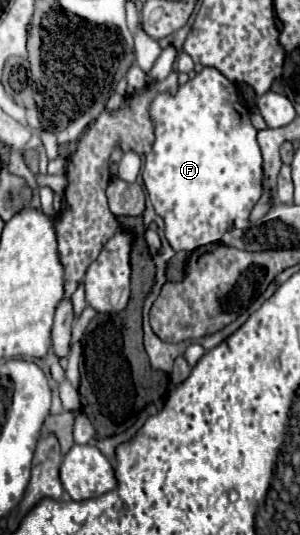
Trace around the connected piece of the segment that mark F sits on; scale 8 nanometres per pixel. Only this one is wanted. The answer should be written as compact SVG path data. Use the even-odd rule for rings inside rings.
M203 68L193 80L179 86L175 96L159 94L153 100L151 118L155 124L155 142L153 150L145 156L143 182L155 212L165 220L165 236L173 250L195 250L219 242L231 228L247 228L249 214L263 194L263 160L257 130L239 100L237 86L217 68Z

